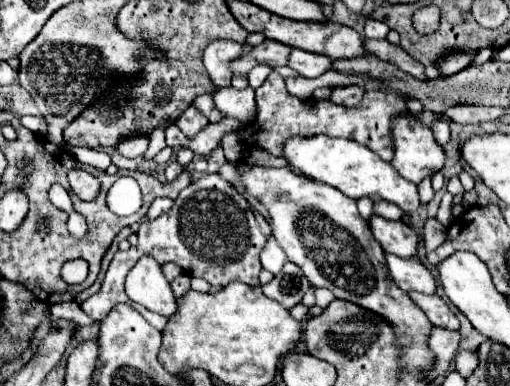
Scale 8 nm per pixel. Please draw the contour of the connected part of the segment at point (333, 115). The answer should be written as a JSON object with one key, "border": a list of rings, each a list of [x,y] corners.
{"border":[[[272,72],[266,78],[266,82],[260,88],[256,88],[256,104],[258,104],[258,116],[250,126],[244,128],[242,138],[246,142],[252,142],[268,150],[274,156],[282,156],[282,144],[288,136],[328,134],[328,136],[346,138],[364,144],[386,162],[390,162],[394,154],[392,138],[390,138],[390,116],[404,110],[408,112],[406,102],[400,96],[390,92],[380,92],[380,90],[366,92],[362,104],[356,108],[344,108],[332,104],[330,100],[300,100],[286,90],[284,78],[278,72]]]}

